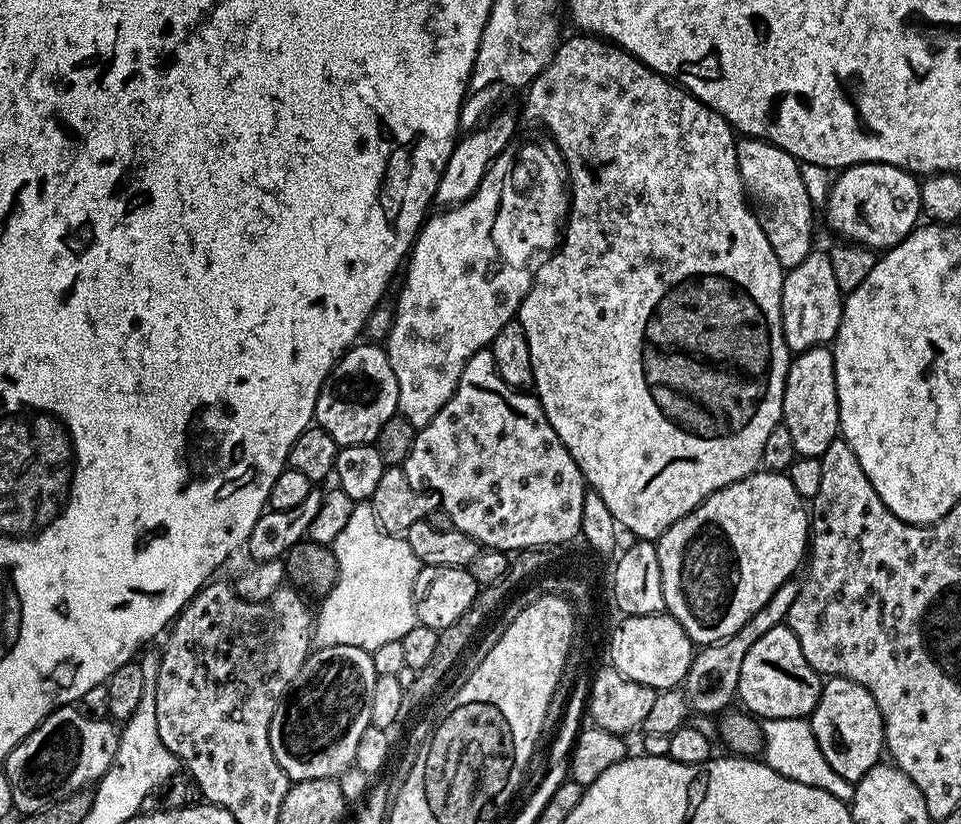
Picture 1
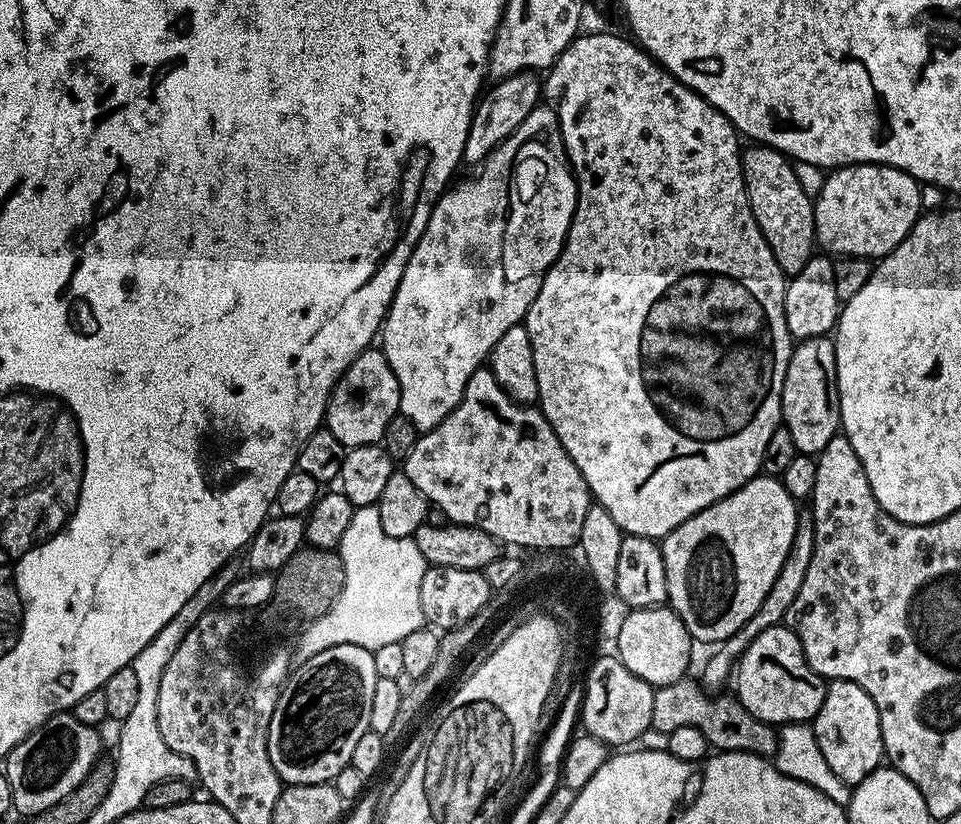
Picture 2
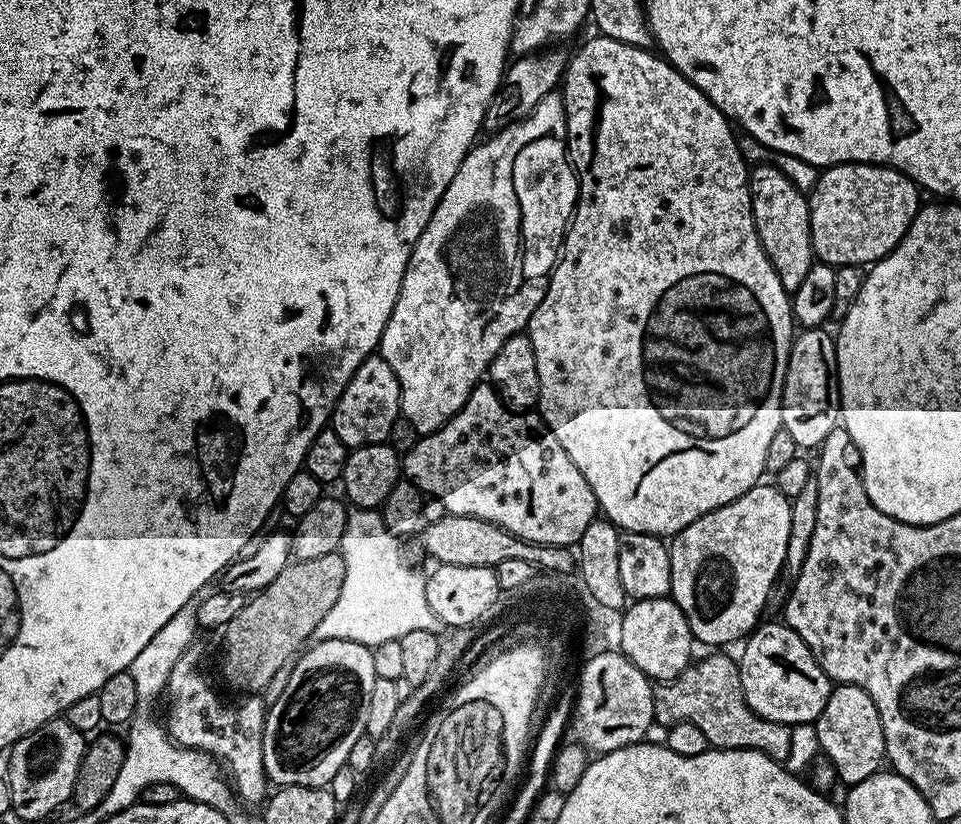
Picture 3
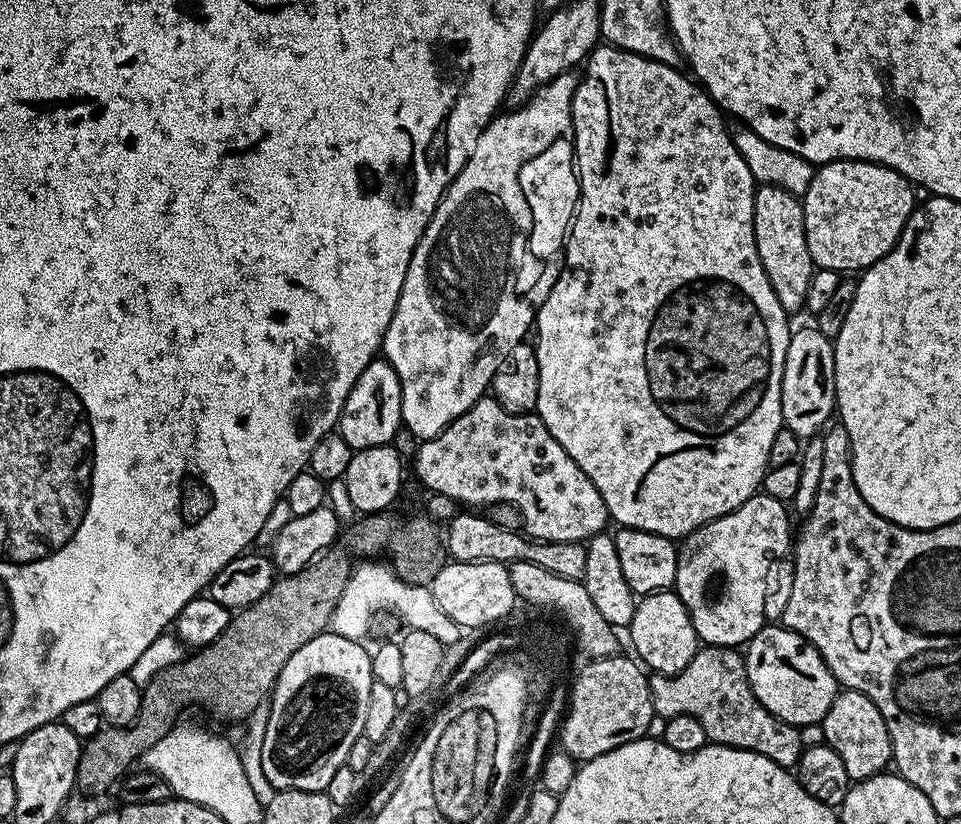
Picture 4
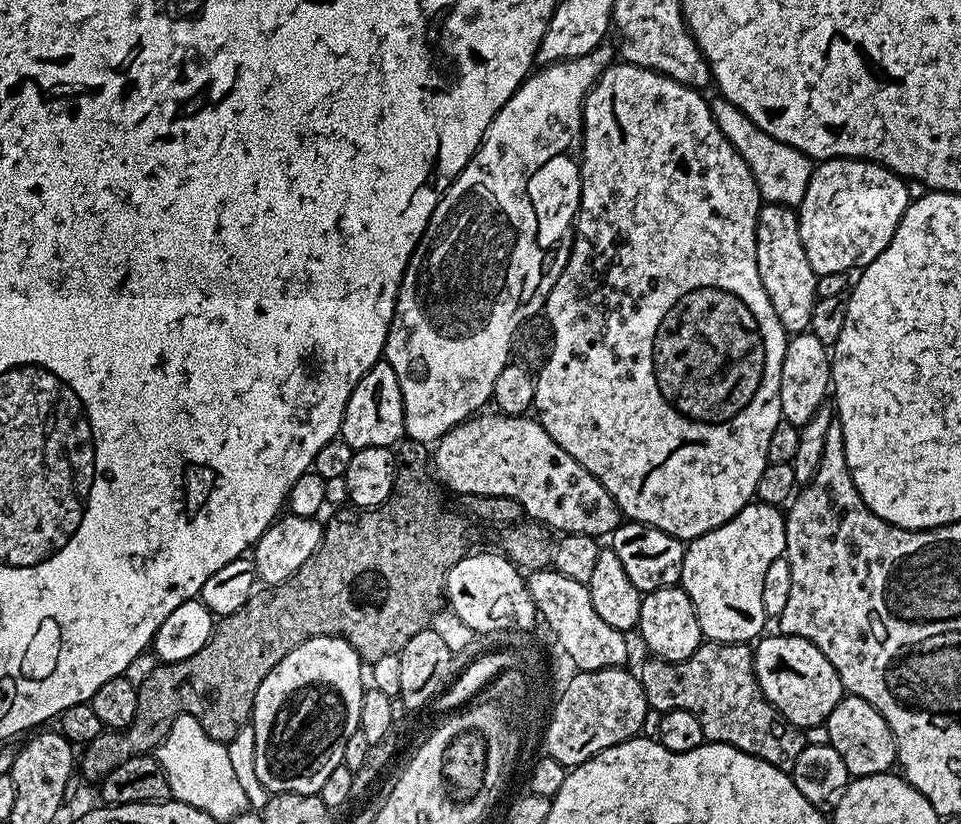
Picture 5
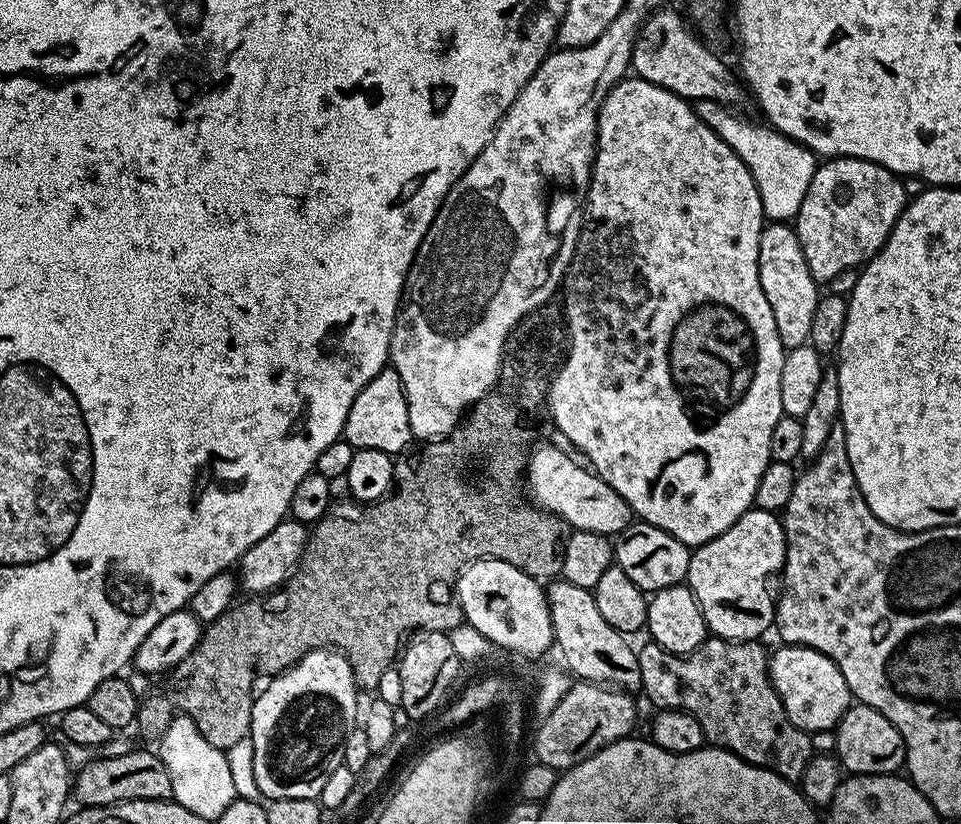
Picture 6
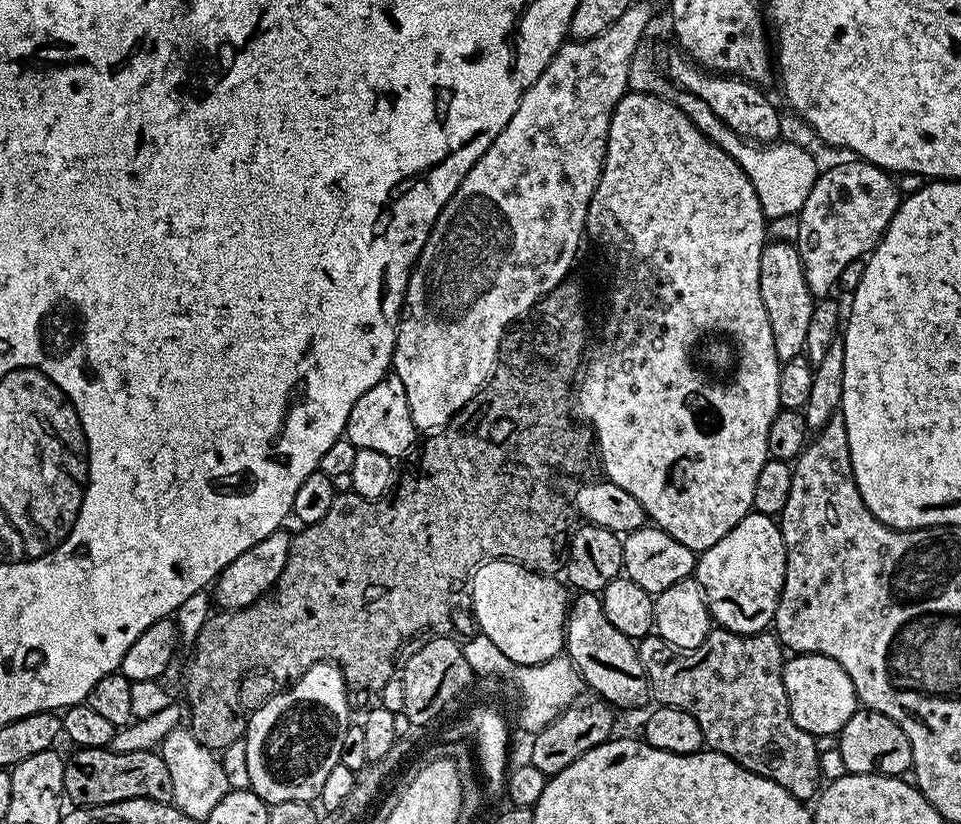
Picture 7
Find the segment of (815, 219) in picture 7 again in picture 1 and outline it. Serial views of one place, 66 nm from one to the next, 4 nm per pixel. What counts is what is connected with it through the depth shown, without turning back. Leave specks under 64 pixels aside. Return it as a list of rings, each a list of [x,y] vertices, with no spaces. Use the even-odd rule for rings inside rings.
[[[860,163],[843,169],[831,183],[824,203],[829,226],[843,239],[887,250],[902,241],[919,225],[921,192],[919,179],[904,168],[892,164]]]

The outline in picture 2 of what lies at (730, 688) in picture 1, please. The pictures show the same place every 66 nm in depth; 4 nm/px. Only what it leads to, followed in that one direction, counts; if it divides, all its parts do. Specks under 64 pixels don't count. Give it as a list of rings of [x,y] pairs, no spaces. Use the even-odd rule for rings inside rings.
[[[804,510],[799,513],[796,522],[796,533],[794,534],[794,542],[790,546],[790,554],[786,558],[786,562],[782,562],[782,570],[778,570],[778,578],[774,578],[774,586],[770,586],[766,598],[762,598],[762,606],[758,606],[758,610],[754,610],[751,618],[733,636],[722,641],[719,647],[715,649],[717,652],[705,662],[704,669],[701,670],[700,676],[698,675],[699,683],[709,693],[719,693],[723,689],[720,687],[727,680],[729,683],[733,679],[734,669],[741,654],[752,645],[754,638],[758,638],[758,634],[762,634],[762,630],[770,630],[777,627],[787,617],[790,610],[790,602],[794,602],[794,597],[798,594],[798,589],[806,578],[806,569],[809,568],[810,558],[813,555],[814,522],[812,521],[811,511]]]

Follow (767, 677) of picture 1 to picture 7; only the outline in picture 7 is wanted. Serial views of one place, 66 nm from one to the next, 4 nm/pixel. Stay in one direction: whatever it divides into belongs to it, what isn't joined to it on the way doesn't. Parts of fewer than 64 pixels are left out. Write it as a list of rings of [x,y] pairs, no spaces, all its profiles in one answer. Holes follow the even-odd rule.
[[[817,652],[796,654],[785,659],[782,671],[792,721],[812,736],[836,736],[857,712],[854,682],[850,682],[846,670],[834,658],[819,656]]]

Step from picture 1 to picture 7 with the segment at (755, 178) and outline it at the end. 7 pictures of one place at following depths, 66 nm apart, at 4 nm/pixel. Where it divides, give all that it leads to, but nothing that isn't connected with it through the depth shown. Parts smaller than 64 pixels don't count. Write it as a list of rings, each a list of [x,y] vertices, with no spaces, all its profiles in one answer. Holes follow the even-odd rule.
[[[775,240],[765,243],[758,270],[762,306],[766,306],[770,318],[770,330],[774,334],[774,354],[781,362],[804,355],[806,333],[810,327],[810,314],[814,297],[803,277],[802,258],[795,243]]]

